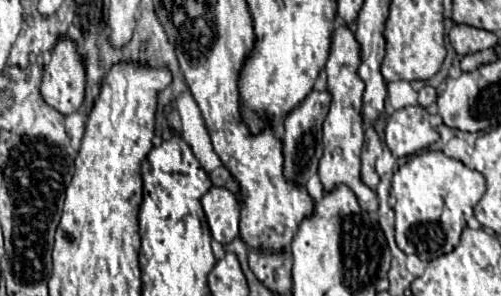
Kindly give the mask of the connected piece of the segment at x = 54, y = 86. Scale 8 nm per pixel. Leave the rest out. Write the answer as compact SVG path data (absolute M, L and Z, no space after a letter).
M57 39L53 57L43 71L41 95L61 115L71 115L83 105L85 59L77 51L77 43L73 39Z

